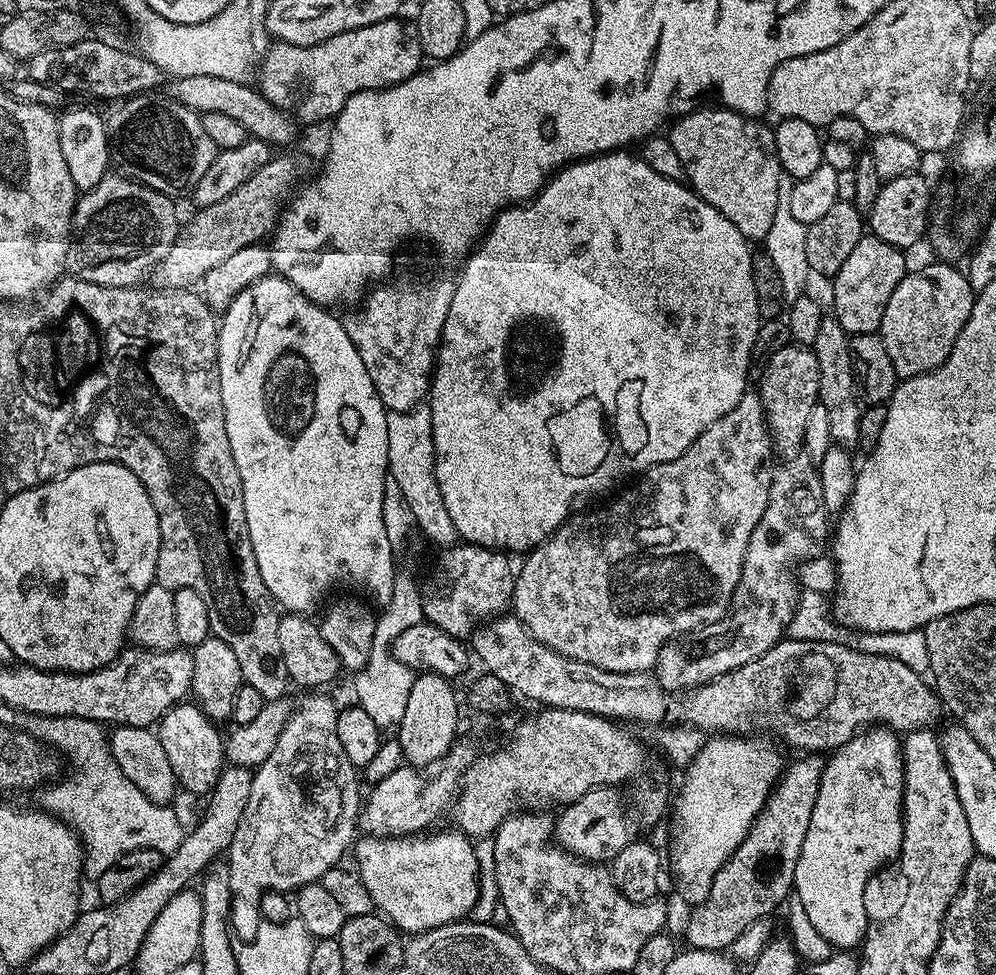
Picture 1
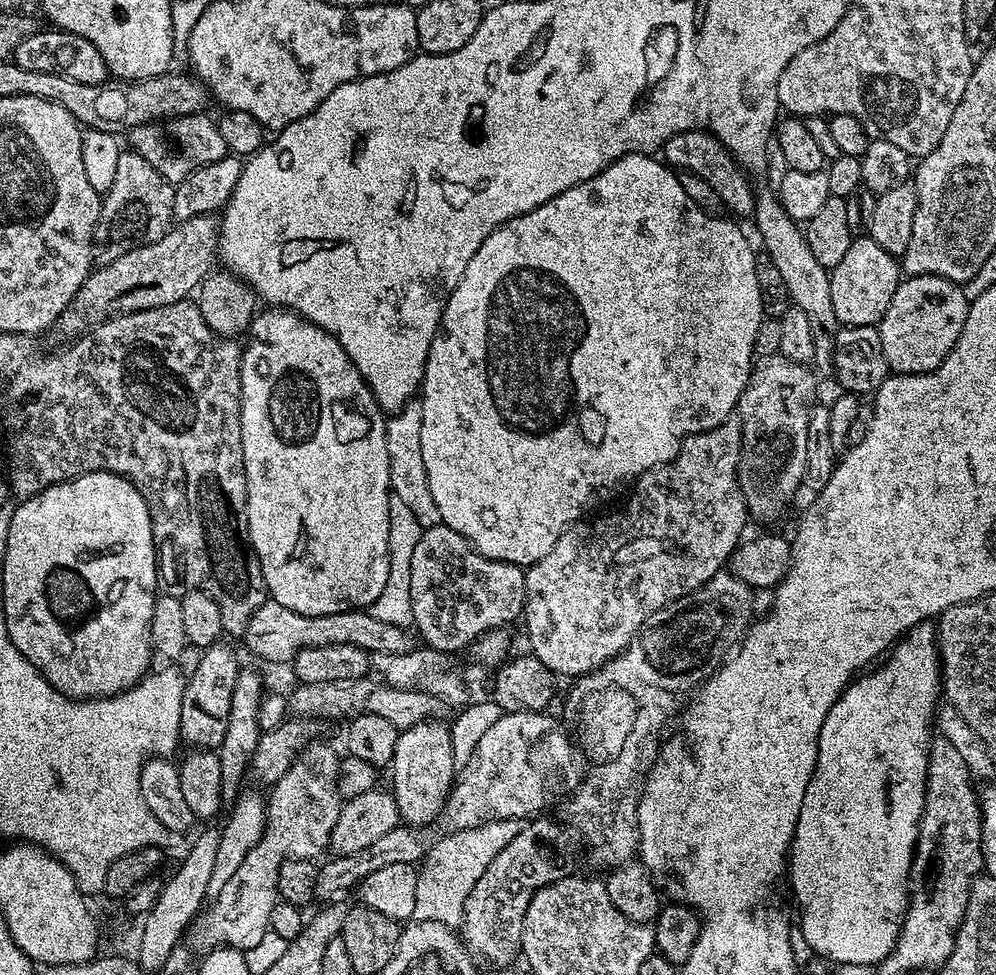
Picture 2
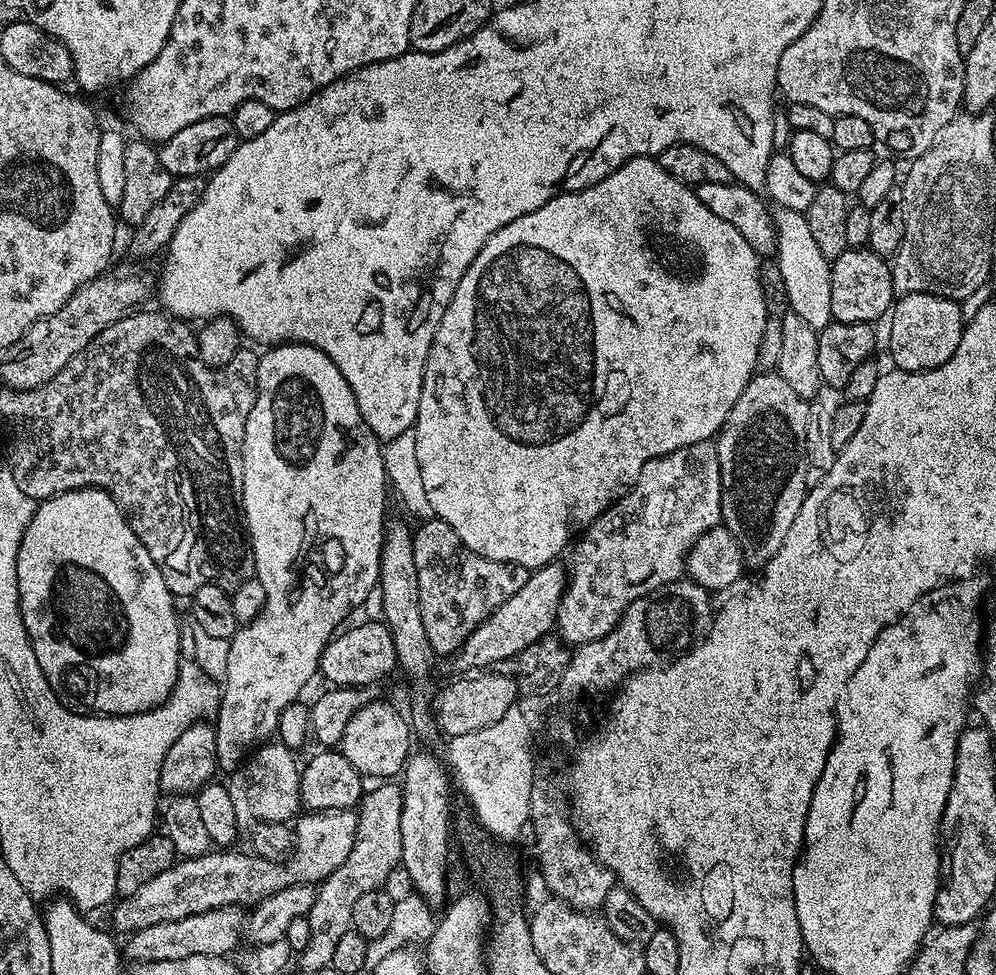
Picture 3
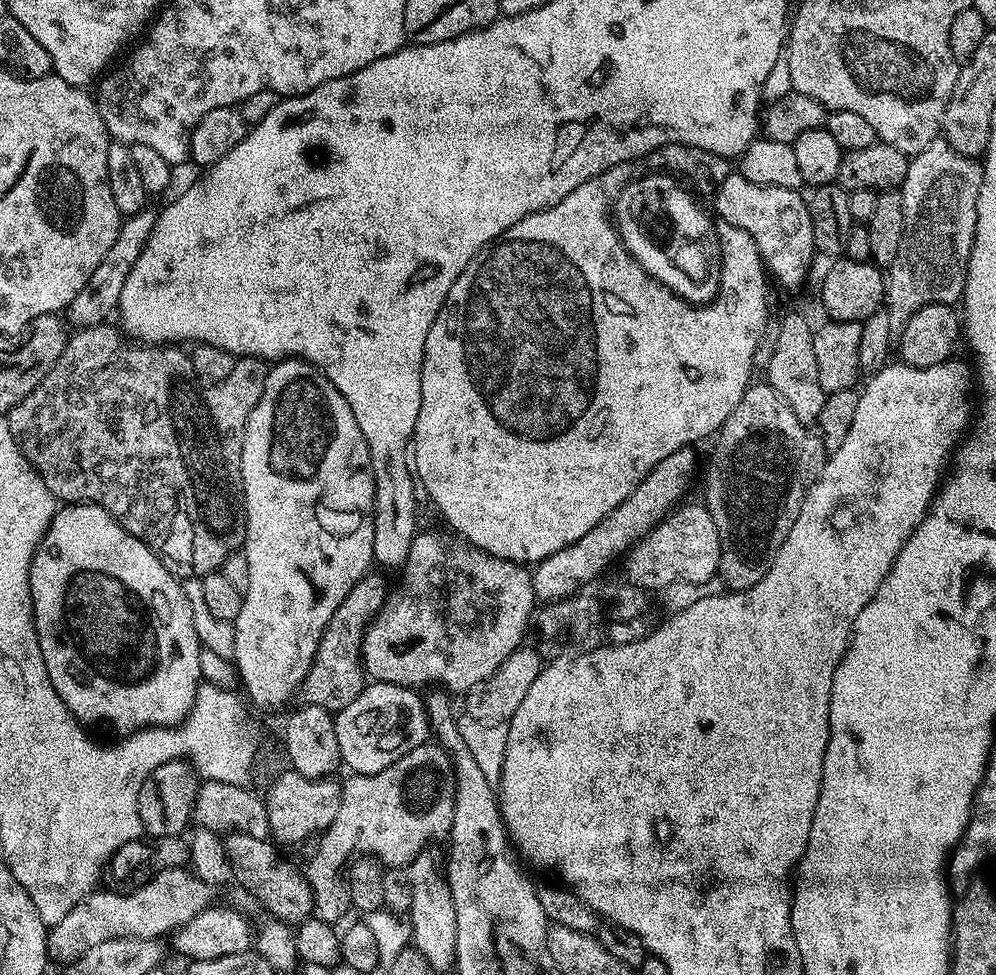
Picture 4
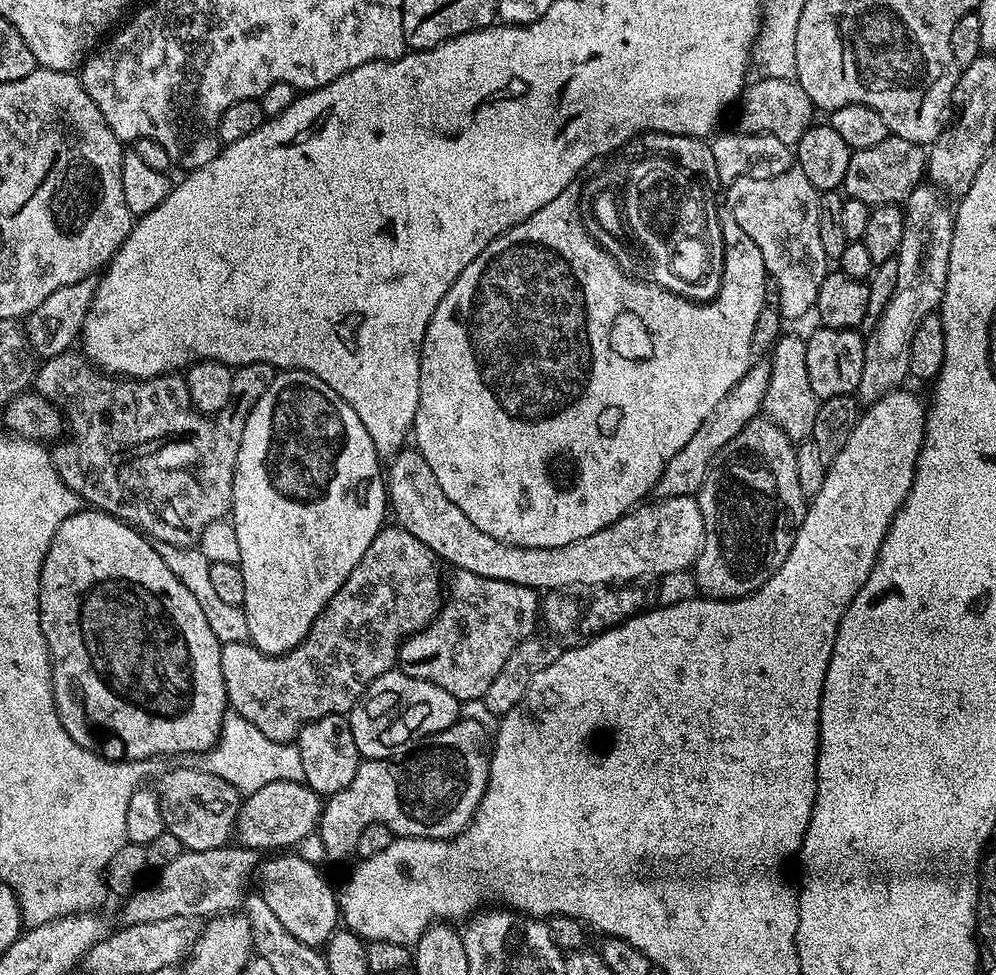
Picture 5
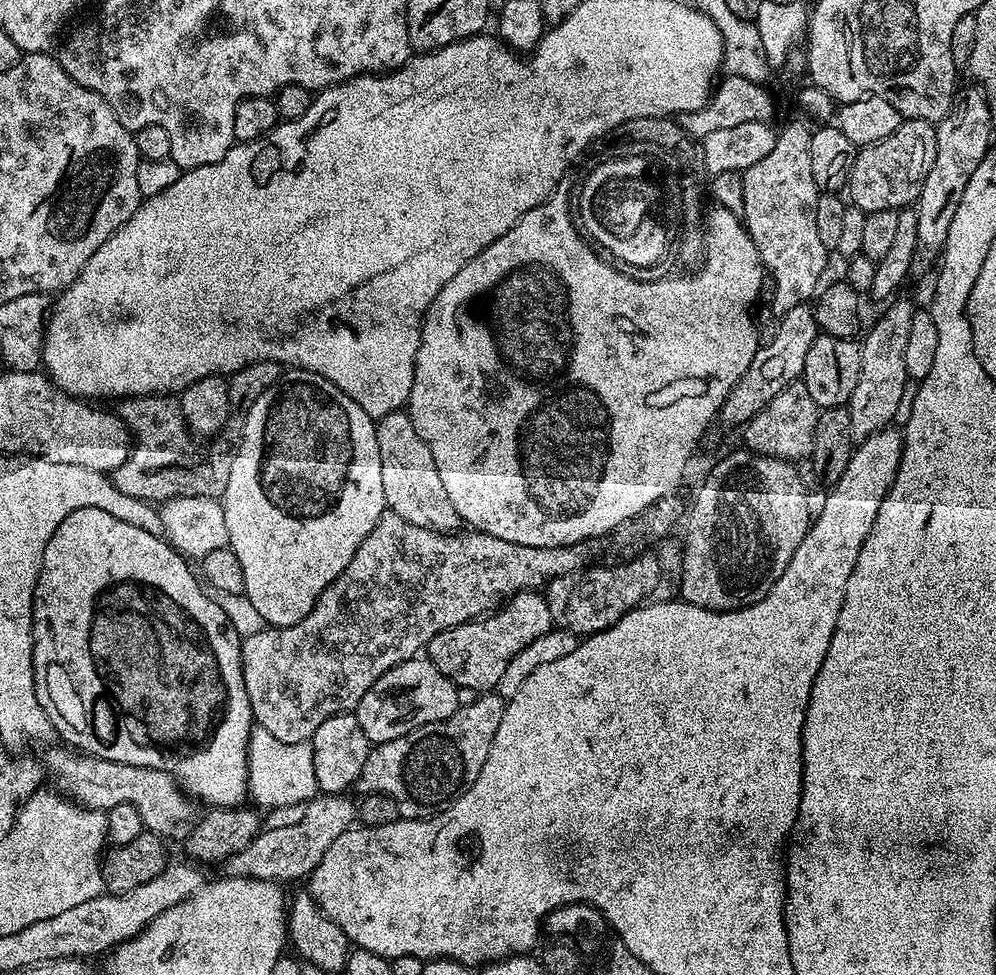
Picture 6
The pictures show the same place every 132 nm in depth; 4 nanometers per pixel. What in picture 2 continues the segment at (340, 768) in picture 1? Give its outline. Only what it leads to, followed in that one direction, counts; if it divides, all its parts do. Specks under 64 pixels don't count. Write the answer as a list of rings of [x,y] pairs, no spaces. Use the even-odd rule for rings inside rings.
[[[313,742],[305,746],[301,752],[297,752],[290,770],[278,778],[278,782],[271,785],[267,793],[267,824],[261,835],[261,840],[254,846],[238,870],[230,877],[230,882],[222,889],[216,901],[209,903],[200,912],[191,927],[186,932],[186,944],[193,948],[198,954],[214,951],[222,946],[247,950],[258,946],[262,942],[268,930],[270,922],[270,910],[274,910],[278,899],[278,878],[282,866],[288,860],[310,860],[315,861],[316,855],[323,848],[329,847],[334,822],[338,822],[338,814],[342,807],[340,794],[340,762],[341,757],[328,744]]]

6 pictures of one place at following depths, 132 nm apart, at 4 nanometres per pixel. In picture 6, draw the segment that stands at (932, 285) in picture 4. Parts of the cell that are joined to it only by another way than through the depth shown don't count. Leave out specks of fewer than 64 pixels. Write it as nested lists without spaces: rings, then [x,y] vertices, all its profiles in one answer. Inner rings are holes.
[[[893,299],[887,305],[889,308],[877,318],[876,325],[869,332],[867,329],[862,336],[862,370],[858,374],[858,386],[854,386],[854,394],[850,394],[846,405],[850,414],[850,430],[857,441],[889,427],[893,423],[892,419],[900,412],[900,403],[903,400],[905,403],[910,388],[906,374],[906,341],[910,334],[914,305],[900,299]]]

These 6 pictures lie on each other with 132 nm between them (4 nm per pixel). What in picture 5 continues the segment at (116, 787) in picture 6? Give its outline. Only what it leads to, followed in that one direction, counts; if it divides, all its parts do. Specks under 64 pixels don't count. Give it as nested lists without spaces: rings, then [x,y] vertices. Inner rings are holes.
[[[196,766],[172,768],[156,781],[154,791],[160,799],[164,830],[178,838],[181,849],[190,852],[214,850],[225,847],[233,839],[242,796],[234,786],[230,786],[230,782],[226,782],[226,778],[210,774],[203,767]]]

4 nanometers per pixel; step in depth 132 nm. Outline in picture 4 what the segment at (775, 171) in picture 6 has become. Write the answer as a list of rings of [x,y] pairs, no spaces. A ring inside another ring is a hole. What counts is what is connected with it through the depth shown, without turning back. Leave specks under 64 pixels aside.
[[[739,174],[728,176],[714,193],[715,215],[730,222],[730,226],[738,226],[738,230],[746,230],[746,234],[754,238],[767,275],[771,279],[773,276],[784,288],[798,287],[812,268],[812,256],[817,255],[808,201],[800,195],[795,188],[755,184]]]

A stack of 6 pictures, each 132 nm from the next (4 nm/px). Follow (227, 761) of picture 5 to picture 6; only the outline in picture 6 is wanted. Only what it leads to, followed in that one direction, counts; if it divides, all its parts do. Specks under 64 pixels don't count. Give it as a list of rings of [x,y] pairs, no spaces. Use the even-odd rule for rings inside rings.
[[[259,726],[253,727],[248,739],[248,790],[251,799],[256,799],[255,803],[261,809],[292,808],[295,804],[297,806],[307,804],[318,792],[311,743],[278,742],[274,734],[269,734]]]

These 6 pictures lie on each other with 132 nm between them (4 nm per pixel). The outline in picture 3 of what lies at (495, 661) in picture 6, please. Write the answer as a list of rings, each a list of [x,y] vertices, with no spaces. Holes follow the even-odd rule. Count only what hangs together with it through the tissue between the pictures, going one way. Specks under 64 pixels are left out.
[[[425,519],[420,529],[415,529],[412,545],[414,546],[414,566],[418,570],[418,598],[422,606],[422,626],[426,626],[426,638],[430,638],[430,646],[441,657],[459,653],[470,634],[488,618],[508,598],[511,598],[526,585],[529,569],[517,564],[498,562],[490,558],[482,558],[482,554],[474,554],[460,543],[458,534],[446,526],[446,522],[438,519]],[[368,620],[363,623],[357,628],[345,627],[333,636],[322,650],[318,672],[321,677],[324,675],[329,680],[329,685],[350,688],[360,688],[364,684],[379,685],[380,680],[386,679],[392,671],[397,671],[396,651],[388,625],[380,620]]]

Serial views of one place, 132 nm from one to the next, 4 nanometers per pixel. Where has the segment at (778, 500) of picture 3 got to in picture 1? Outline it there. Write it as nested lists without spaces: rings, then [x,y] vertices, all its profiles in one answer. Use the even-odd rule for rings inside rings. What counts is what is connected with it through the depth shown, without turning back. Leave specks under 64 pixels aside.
[[[790,342],[759,373],[758,395],[764,407],[764,420],[772,435],[772,447],[777,453],[796,454],[803,449],[803,432],[810,410],[818,403],[818,358],[811,347]]]

